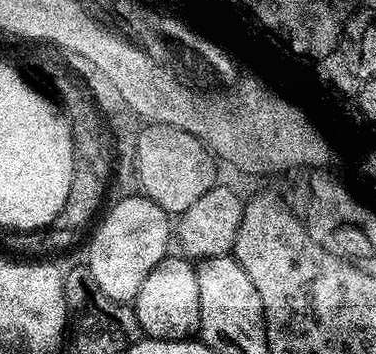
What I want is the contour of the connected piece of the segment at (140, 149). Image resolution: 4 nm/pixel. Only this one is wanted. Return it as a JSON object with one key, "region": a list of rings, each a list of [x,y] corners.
{"region":[[[146,124],[137,134],[136,166],[140,192],[170,215],[185,213],[191,203],[203,199],[203,195],[218,184],[219,177],[213,161],[214,154],[209,152],[205,142],[187,131]]]}

